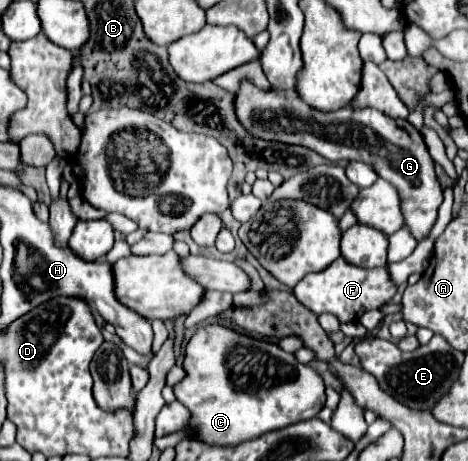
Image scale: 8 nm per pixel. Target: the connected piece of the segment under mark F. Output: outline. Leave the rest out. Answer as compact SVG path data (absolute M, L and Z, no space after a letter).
M338 258L326 270L308 274L300 284L296 284L294 296L316 314L330 312L330 314L338 316L340 322L354 322L366 310L388 304L394 298L396 288L398 286L390 278L388 264L380 266L380 268L360 268L360 266L348 264L344 258Z

